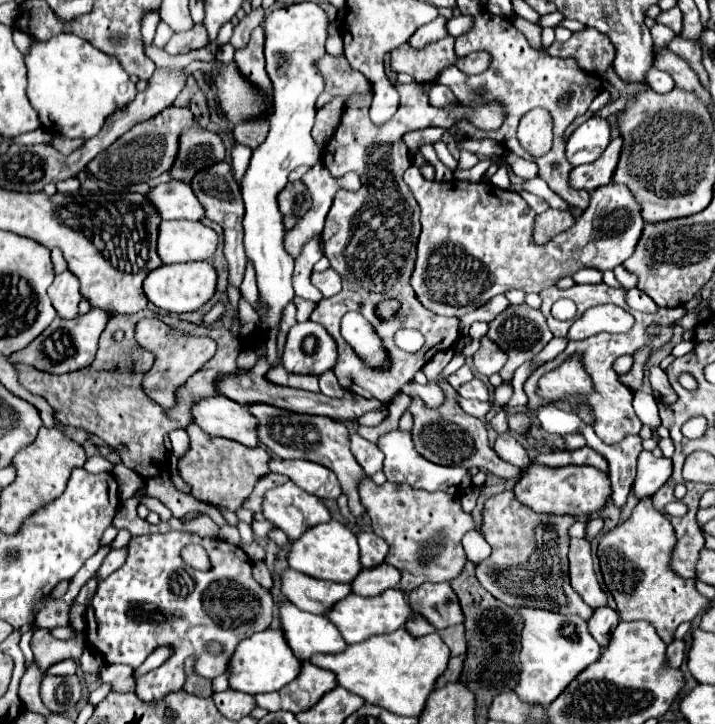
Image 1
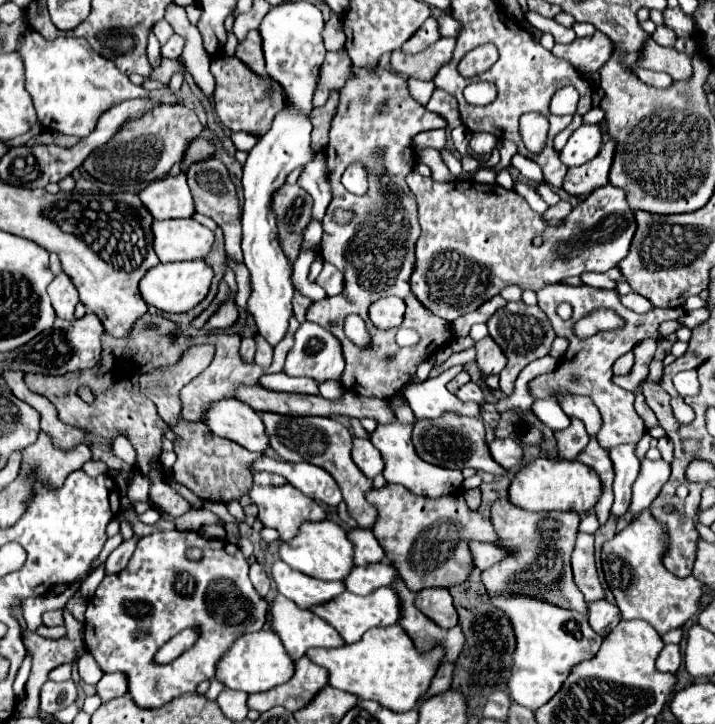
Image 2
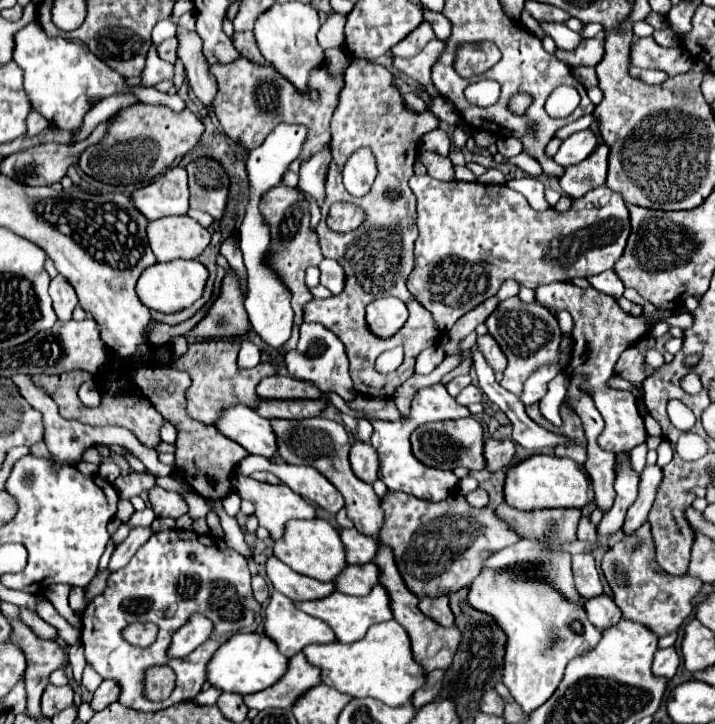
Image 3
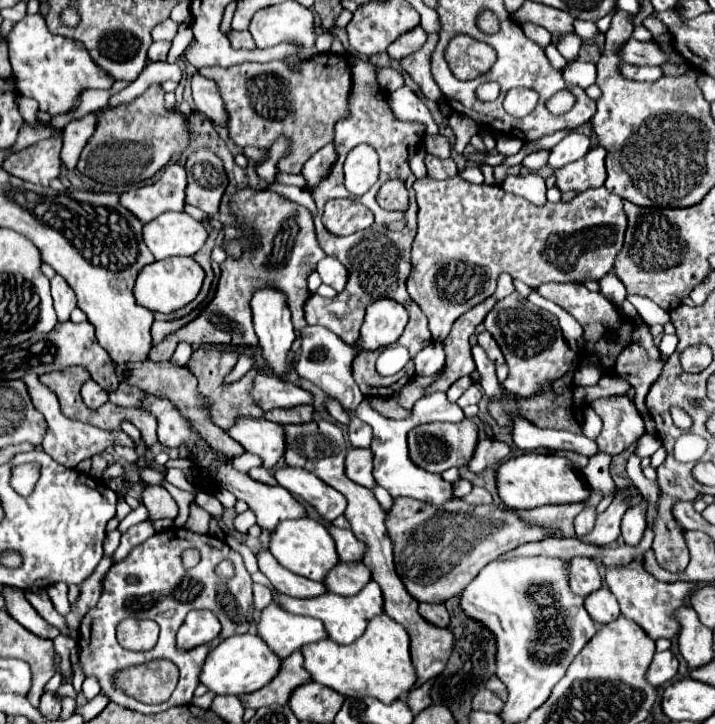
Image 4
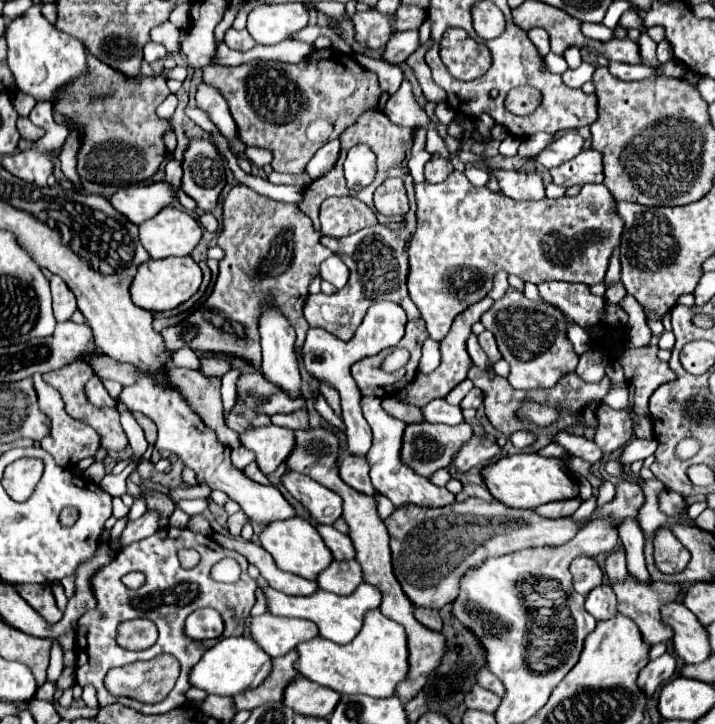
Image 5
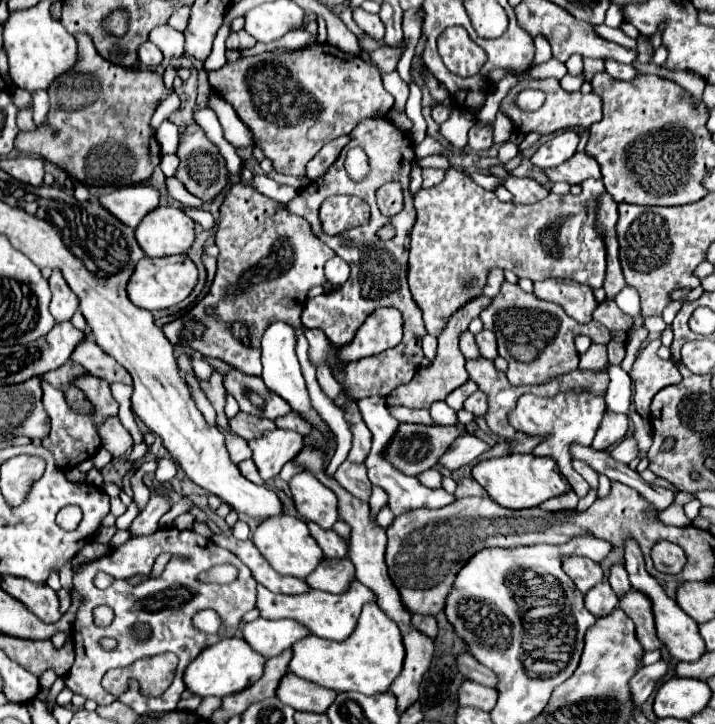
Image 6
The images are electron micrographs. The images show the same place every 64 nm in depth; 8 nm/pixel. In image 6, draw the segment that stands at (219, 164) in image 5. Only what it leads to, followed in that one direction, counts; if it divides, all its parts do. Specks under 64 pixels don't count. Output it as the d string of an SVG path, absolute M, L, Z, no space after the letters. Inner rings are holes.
M192 124L188 130L190 132L180 134L180 146L178 146L178 152L176 152L178 158L180 158L180 166L178 166L176 178L186 186L186 190L190 194L194 194L200 200L204 200L206 204L210 204L222 192L222 188L226 186L226 176L228 176L226 162L220 156L218 148L204 136L204 132L198 124ZM192 130L196 130L196 132L192 132Z

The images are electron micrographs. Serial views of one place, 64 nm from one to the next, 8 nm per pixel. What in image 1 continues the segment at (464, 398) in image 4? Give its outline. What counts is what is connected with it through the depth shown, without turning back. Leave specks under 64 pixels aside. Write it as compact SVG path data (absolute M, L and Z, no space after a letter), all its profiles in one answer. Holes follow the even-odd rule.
M474 378L474 380L470 380L468 384L460 386L460 388L458 388L458 392L460 392L460 396L462 396L462 398L490 400L490 390L488 390L488 386L486 386L480 378Z

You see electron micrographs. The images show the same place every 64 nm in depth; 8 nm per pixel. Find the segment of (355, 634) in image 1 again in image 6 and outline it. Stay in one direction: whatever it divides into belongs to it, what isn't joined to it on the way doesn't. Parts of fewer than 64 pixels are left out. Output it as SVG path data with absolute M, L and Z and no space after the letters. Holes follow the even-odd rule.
M356 580L356 582L352 582L352 590L348 590L348 594L330 594L330 592L310 590L308 594L300 594L300 596L276 594L276 592L270 592L268 588L264 588L262 584L258 584L256 606L260 608L260 616L264 616L264 618L294 618L320 638L344 642L354 632L362 606L370 604L370 602L376 602L376 594Z

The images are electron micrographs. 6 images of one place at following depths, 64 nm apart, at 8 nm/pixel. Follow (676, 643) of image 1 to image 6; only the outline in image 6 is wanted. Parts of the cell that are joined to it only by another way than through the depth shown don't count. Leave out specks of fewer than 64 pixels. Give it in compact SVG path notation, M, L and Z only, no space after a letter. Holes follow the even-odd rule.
M658 660L656 664L650 666L642 666L636 676L630 682L630 690L634 696L636 704L642 704L648 700L648 696L654 692L656 682L660 682L664 676L668 674L668 662L666 660Z

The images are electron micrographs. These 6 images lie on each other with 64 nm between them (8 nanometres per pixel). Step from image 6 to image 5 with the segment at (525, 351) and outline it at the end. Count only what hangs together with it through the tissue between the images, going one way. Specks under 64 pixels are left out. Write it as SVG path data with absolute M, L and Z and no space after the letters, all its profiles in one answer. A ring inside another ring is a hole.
M510 288L508 294L496 300L484 314L482 324L494 334L502 358L510 364L508 382L516 390L552 388L562 376L576 370L578 354L566 336L564 314L554 306L530 302L522 292Z

